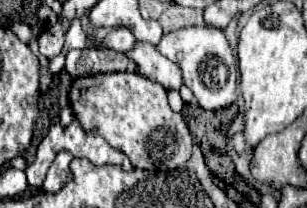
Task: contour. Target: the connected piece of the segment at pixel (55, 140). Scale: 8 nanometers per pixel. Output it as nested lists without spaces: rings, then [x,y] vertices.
[[[73,120],[67,128],[63,128],[61,124],[55,124],[55,126],[49,128],[47,136],[43,138],[43,142],[41,142],[39,148],[37,148],[37,158],[35,158],[35,162],[25,170],[27,180],[29,180],[31,186],[39,188],[39,186],[43,184],[43,178],[45,178],[45,174],[47,174],[47,168],[51,166],[53,158],[55,158],[61,150],[69,150],[75,158],[87,158],[87,160],[89,160],[91,164],[95,164],[95,166],[103,166],[103,164],[117,164],[117,166],[119,166],[119,164],[123,162],[121,166],[124,170],[129,171],[133,168],[129,158],[125,157],[123,161],[123,156],[125,156],[123,152],[119,152],[119,150],[107,146],[107,142],[105,142],[103,138],[99,138],[95,132],[87,134],[87,132],[79,126],[79,122]]]

